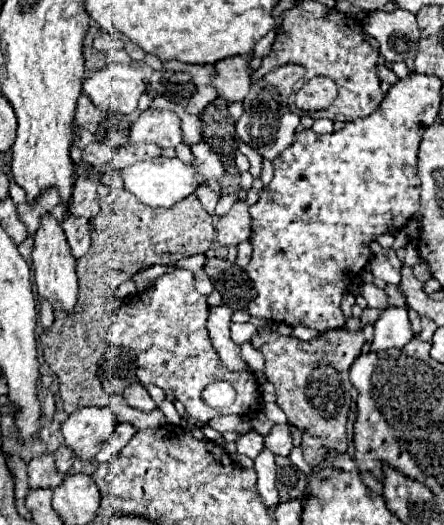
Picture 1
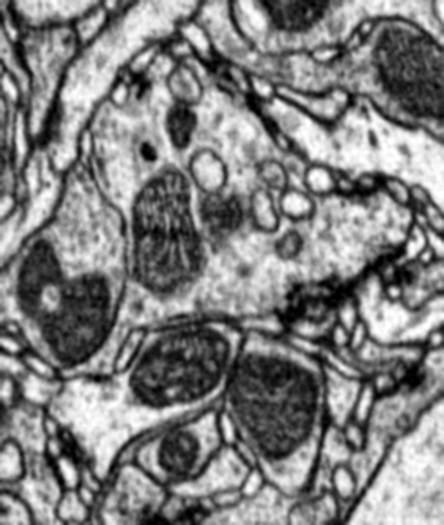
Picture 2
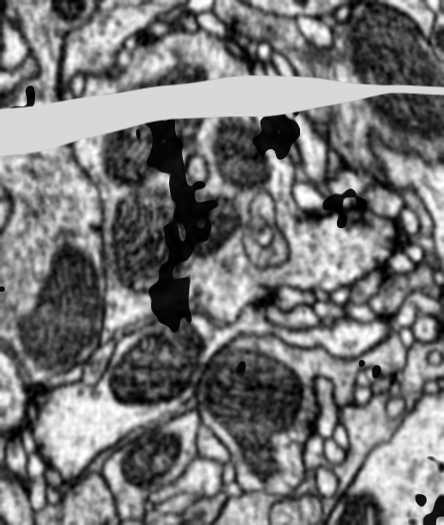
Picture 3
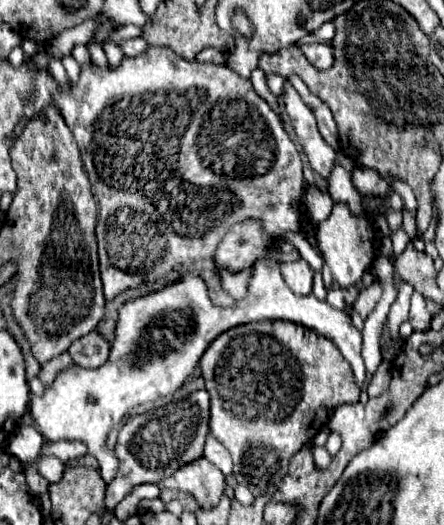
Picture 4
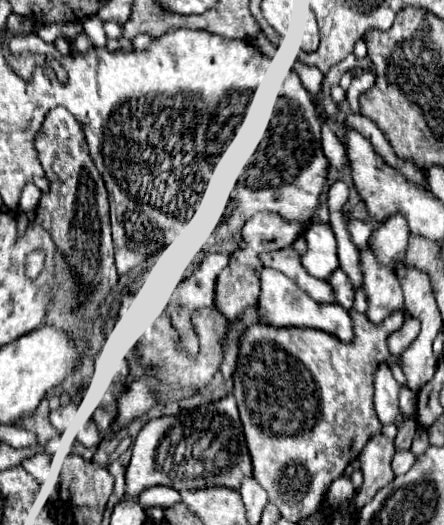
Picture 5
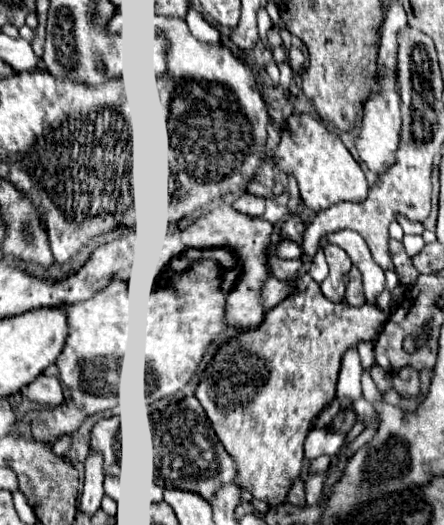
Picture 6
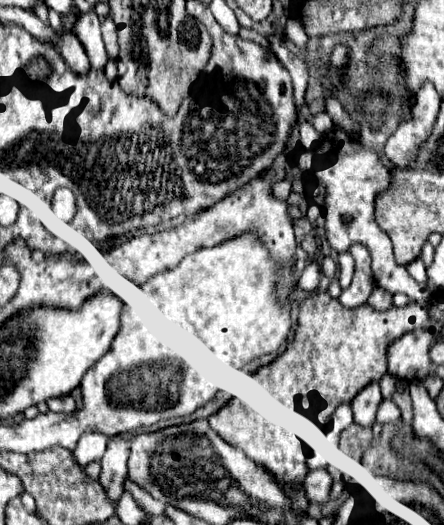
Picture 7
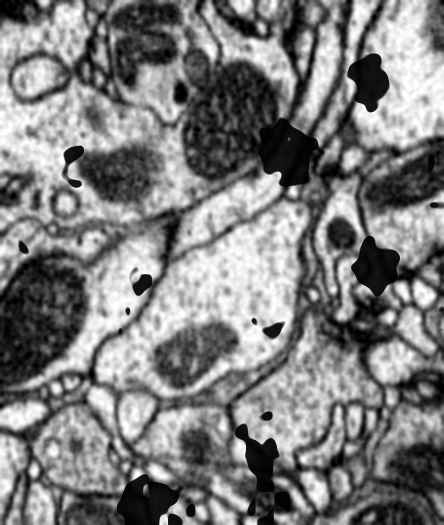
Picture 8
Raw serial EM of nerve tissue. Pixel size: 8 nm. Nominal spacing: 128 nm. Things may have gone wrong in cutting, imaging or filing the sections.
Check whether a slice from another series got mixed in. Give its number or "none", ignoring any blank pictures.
1

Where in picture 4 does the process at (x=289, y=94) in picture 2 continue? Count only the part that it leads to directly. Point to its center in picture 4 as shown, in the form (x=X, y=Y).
(x=321, y=154)

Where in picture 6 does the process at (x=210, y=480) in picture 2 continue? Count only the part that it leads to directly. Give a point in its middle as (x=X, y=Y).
(x=195, y=514)

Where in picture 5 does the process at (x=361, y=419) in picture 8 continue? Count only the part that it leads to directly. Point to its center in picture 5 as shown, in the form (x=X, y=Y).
(x=387, y=388)

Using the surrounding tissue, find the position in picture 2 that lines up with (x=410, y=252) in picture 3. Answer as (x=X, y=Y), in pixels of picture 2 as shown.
(x=422, y=240)

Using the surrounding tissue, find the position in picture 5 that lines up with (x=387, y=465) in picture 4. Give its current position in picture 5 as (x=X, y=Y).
(x=411, y=490)

